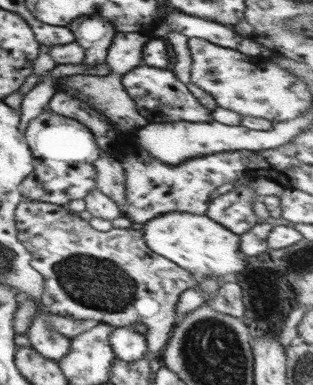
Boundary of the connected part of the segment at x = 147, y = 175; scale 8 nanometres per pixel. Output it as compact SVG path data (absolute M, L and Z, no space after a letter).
M65 77L58 78L53 87L70 94L76 100L82 100L83 104L94 108L107 126L117 133L114 148L120 151L118 158L121 161L122 168L126 174L126 205L124 205L124 212L122 216L130 218L133 222L144 224L148 220L154 219L158 215L166 212L191 212L197 215L206 215L210 204L210 194L220 188L223 184L233 183L237 184L244 176L244 170L250 164L250 151L248 150L233 150L216 152L204 156L188 158L183 163L177 165L166 164L158 159L152 157L140 143L138 143L137 136L134 136L134 142L122 142L127 130L120 130L111 120L104 116L84 94L78 93L64 87L62 80Z

